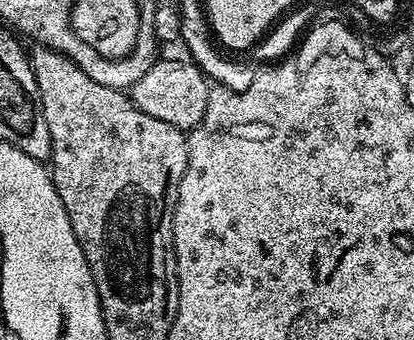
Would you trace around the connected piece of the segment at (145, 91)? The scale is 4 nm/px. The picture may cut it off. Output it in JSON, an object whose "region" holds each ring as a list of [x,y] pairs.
{"region":[[[162,57],[155,61],[152,69],[148,69],[148,73],[144,73],[144,77],[140,77],[140,81],[129,87],[128,94],[140,110],[148,113],[148,117],[168,121],[168,125],[188,133],[204,117],[210,88],[207,76],[195,62]]]}

